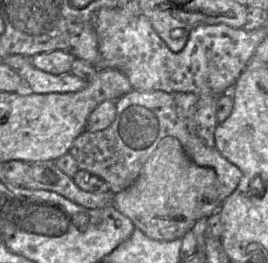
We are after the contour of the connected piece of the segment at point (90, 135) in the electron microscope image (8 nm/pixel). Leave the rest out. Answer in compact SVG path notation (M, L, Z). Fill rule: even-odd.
M131 89L115 100L116 116L112 123L100 131L84 131L73 141L68 153L76 160L79 170L101 178L107 183L109 191L116 194L128 188L138 178L159 142L166 136L173 136L180 141L184 152L194 163L215 170L219 201L223 202L238 186L242 171L223 157L215 146L218 97Z

